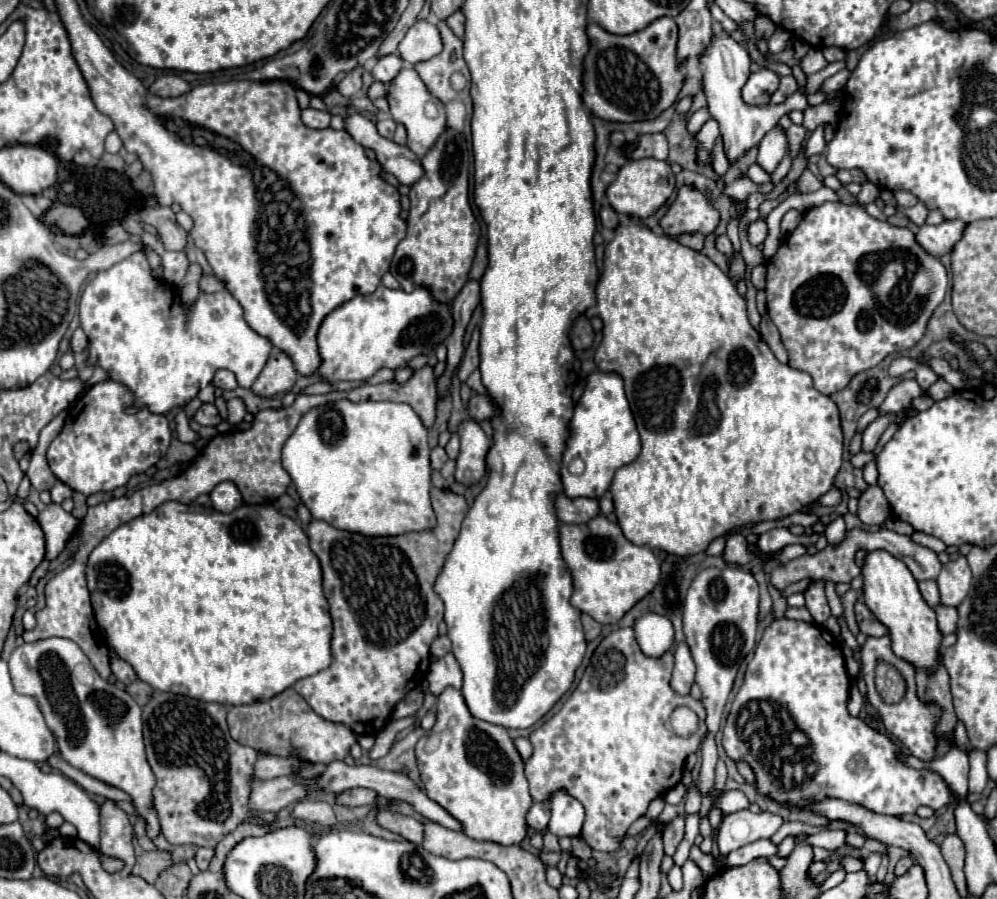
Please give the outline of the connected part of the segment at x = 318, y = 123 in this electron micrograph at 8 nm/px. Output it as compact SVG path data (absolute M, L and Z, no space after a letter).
M304 108L302 120L308 128L328 128L330 126L330 112L328 110L316 110L316 108Z

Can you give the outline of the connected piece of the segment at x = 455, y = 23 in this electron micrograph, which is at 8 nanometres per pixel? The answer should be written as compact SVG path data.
M460 10L454 12L452 16L448 16L448 18L446 18L446 24L450 26L450 30L452 30L458 38L464 36L464 14L462 14Z

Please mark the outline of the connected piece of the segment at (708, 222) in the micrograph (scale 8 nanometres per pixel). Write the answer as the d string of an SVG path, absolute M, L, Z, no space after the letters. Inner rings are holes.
M682 186L678 190L676 202L660 220L660 226L670 238L676 238L682 232L702 232L706 236L714 232L716 224L718 212L712 208L712 204L702 192L690 186Z

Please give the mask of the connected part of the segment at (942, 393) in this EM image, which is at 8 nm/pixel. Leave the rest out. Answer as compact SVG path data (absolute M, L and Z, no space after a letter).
M942 378L928 388L928 396L932 400L942 400L942 398L948 398L950 394L954 394L954 388L950 384L946 384Z

